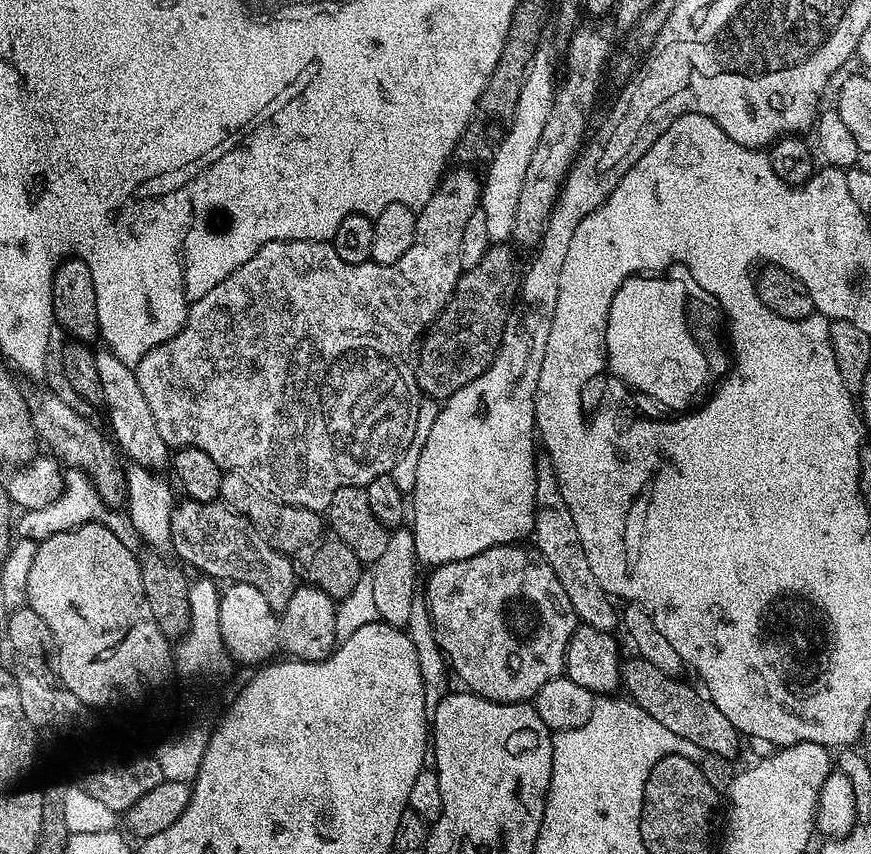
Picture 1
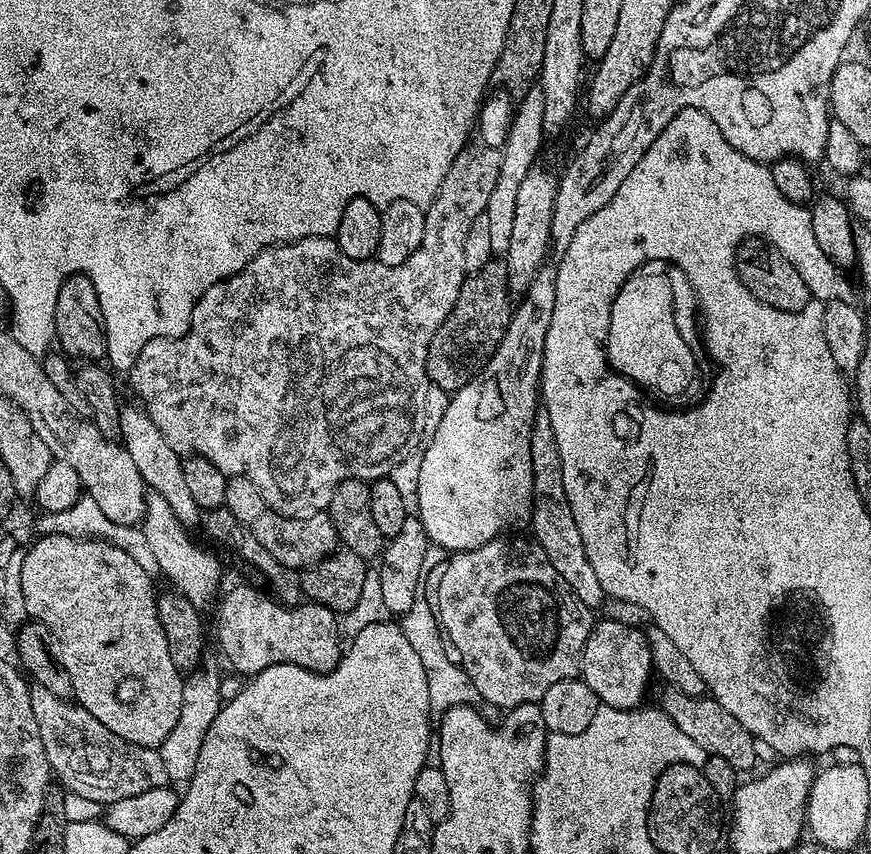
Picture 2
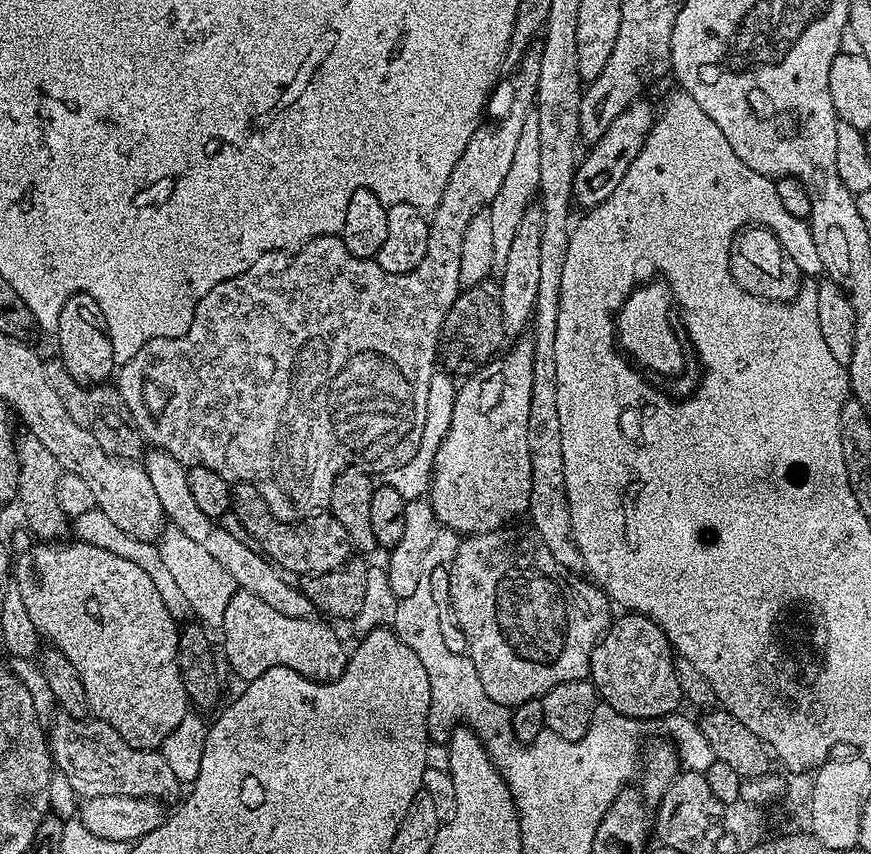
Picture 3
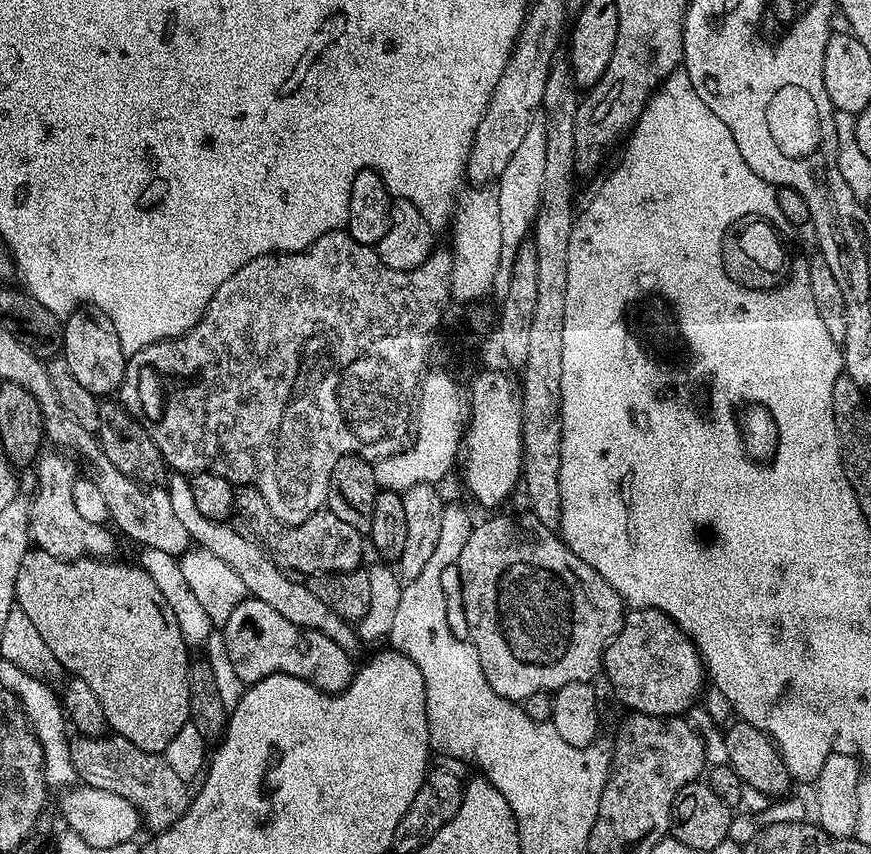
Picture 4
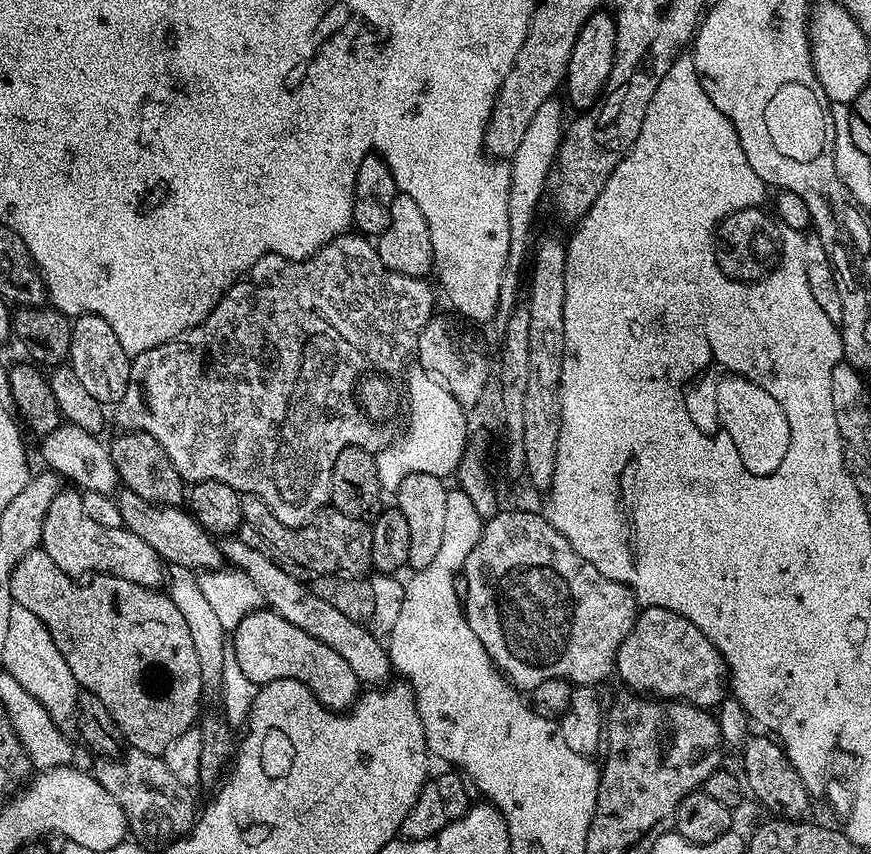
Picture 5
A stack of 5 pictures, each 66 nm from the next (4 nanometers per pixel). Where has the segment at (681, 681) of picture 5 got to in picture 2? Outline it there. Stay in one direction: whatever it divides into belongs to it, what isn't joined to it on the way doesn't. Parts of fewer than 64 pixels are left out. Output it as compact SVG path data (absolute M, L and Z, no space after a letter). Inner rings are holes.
M597 619L580 652L578 676L586 682L586 686L590 686L590 690L594 690L605 708L626 710L641 707L643 700L640 699L648 688L648 679L654 676L647 635L620 620Z

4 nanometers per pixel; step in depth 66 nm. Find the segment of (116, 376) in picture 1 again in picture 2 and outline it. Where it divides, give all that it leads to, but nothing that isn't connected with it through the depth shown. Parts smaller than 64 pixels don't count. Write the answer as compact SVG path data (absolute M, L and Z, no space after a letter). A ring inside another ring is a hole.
M124 406L120 409L120 436L125 450L130 454L130 458L134 458L134 466L138 466L145 485L151 491L162 494L162 498L166 498L170 510L174 510L174 518L178 518L178 522L186 526L199 525L202 512L198 502L194 502L194 497L190 495L190 489L182 474L184 460L179 452L173 450L170 442L162 438L162 430L154 426L154 422L148 417L143 407L135 407Z

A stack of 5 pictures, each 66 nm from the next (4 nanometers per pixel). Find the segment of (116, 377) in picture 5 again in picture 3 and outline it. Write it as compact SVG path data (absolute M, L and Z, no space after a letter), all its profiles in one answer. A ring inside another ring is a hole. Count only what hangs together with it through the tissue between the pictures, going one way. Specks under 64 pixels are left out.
M75 292L60 307L54 339L60 343L59 360L79 384L85 386L103 384L111 377L108 376L111 372L113 375L117 371L114 346L110 346L108 330L104 326L104 315L98 302L94 302L94 298L90 298L88 292Z

